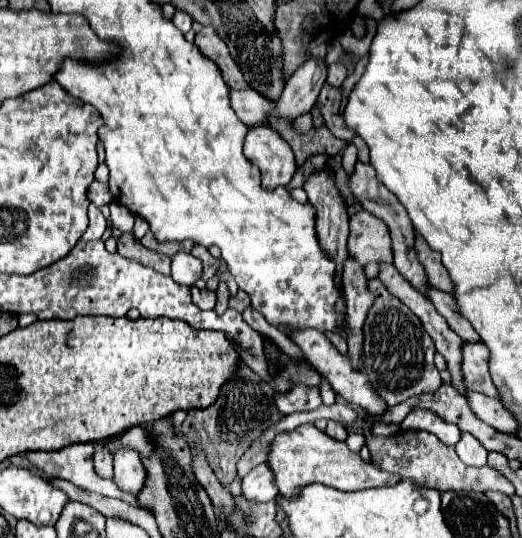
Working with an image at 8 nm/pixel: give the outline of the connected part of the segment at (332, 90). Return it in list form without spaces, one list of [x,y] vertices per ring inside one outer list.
[[[324,83],[324,89],[322,89],[320,95],[318,95],[316,107],[320,109],[320,113],[322,113],[322,117],[324,117],[324,123],[326,123],[326,127],[332,131],[332,135],[348,143],[348,141],[354,139],[354,131],[350,131],[350,129],[344,125],[342,117],[338,117],[341,98],[341,88],[332,87],[332,85]]]

